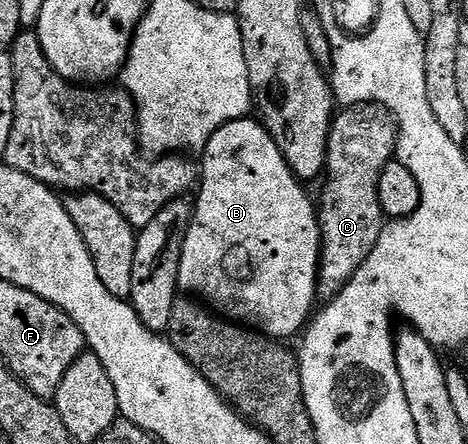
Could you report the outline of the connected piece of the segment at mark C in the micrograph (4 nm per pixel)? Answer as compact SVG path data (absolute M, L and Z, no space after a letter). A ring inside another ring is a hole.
M350 105L341 108L332 118L332 129L328 133L328 182L324 185L320 201L318 197L320 276L316 279L316 296L321 302L333 301L343 291L349 279L362 267L368 253L374 251L378 235L382 235L386 218L378 197L378 179L382 179L382 171L396 156L399 134L392 112L380 105Z

